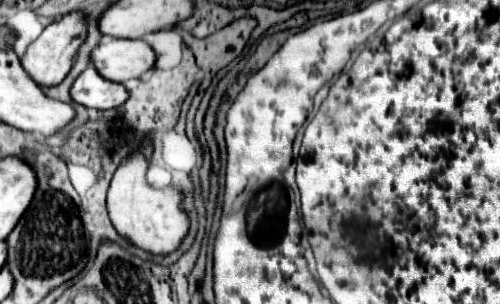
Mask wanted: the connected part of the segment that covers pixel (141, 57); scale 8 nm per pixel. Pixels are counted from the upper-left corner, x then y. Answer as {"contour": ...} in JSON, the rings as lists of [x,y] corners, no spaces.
{"contour":[[[106,37],[90,55],[96,71],[116,83],[140,77],[154,67],[154,51],[140,39]]]}

